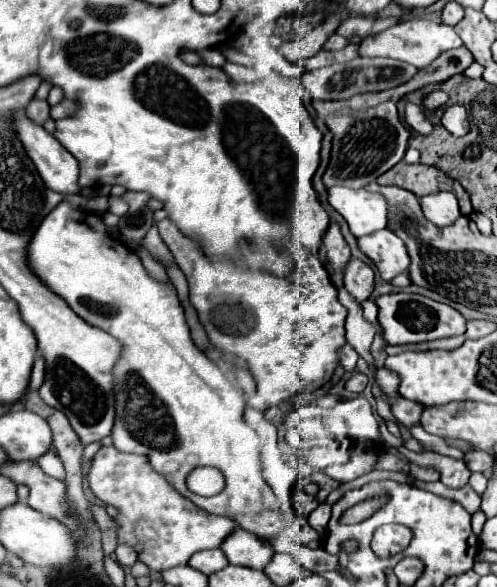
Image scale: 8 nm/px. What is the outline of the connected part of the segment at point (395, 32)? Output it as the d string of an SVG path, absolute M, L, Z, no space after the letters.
M407 20L401 22L381 34L369 36L361 42L359 46L359 56L387 56L387 58L397 58L397 60L405 60L417 68L425 68L429 66L429 62L433 62L441 52L451 50L451 48L461 48L463 42L461 38L455 34L455 30L451 26L445 26L441 22L429 22L429 20Z

